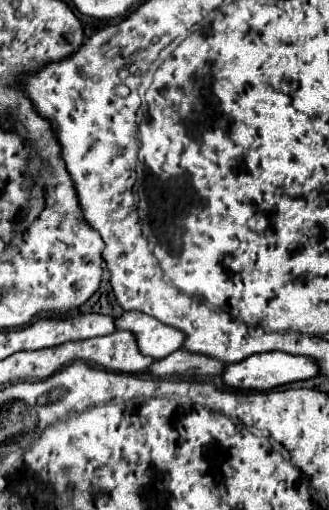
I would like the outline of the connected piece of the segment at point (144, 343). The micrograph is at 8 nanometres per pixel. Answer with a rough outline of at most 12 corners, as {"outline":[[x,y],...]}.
{"outline":[[126,311],[116,329],[132,331],[140,351],[164,359],[186,339],[140,311]]}

